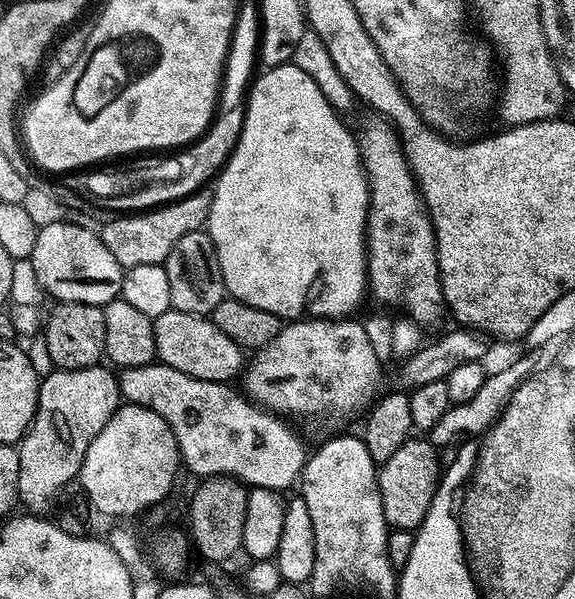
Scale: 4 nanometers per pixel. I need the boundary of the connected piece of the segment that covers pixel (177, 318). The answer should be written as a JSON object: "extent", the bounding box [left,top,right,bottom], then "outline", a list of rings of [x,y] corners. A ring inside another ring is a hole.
{"extent":[154,310,246,382],"outline":[[[170,310],[166,314],[155,317],[154,342],[159,363],[174,366],[174,370],[182,370],[182,374],[190,374],[199,380],[214,380],[217,382],[232,382],[241,375],[246,364],[246,356],[242,349],[208,316],[195,316]]]}

